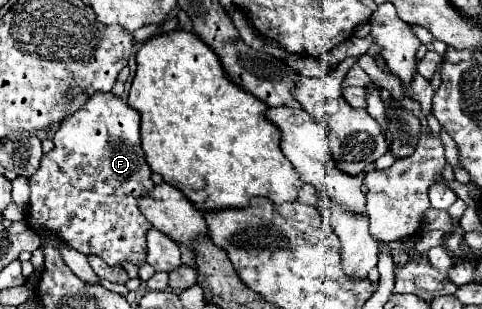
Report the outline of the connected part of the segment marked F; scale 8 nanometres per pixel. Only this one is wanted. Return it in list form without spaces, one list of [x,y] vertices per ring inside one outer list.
[[[111,93],[93,95],[83,109],[65,119],[53,137],[53,151],[43,155],[37,173],[29,179],[31,203],[29,211],[25,211],[25,220],[29,221],[29,225],[37,231],[53,231],[61,235],[61,239],[65,239],[77,251],[85,255],[95,253],[107,265],[143,265],[147,255],[145,235],[151,223],[147,223],[145,215],[141,213],[139,199],[153,191],[155,183],[141,149],[139,121],[139,113]]]

